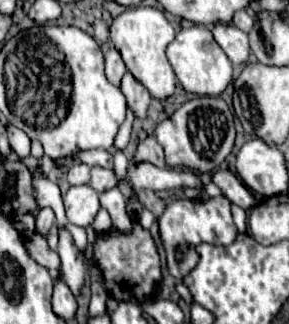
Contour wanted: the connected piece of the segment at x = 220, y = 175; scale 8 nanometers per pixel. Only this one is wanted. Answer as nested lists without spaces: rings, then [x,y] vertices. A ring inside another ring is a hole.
[[[219,170],[213,174],[213,182],[221,188],[221,192],[237,206],[255,206],[257,200],[249,192],[249,188],[229,170]]]

